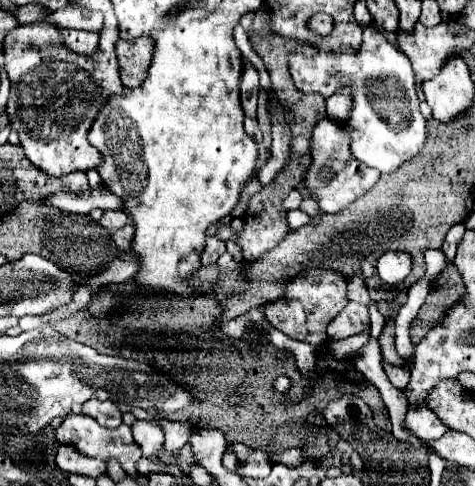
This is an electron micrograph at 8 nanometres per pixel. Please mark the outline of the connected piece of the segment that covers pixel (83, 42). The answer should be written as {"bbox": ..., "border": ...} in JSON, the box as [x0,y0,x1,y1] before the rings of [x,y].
{"bbox":[63,29,99,53],"border":[[[63,29],[65,35],[65,43],[71,51],[75,53],[91,53],[97,47],[99,41],[99,33],[91,33],[91,31],[75,31],[75,29]]]}

